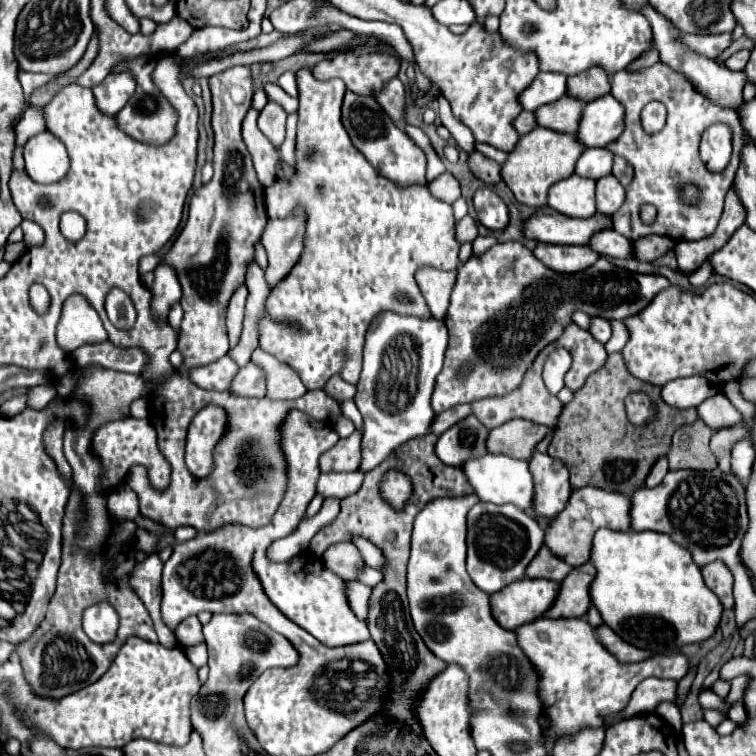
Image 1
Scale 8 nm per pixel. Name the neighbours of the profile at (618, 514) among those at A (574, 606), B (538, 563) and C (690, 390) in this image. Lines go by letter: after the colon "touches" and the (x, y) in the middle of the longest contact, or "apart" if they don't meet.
A: touches (581, 564)
B: touches (557, 556)
C: apart

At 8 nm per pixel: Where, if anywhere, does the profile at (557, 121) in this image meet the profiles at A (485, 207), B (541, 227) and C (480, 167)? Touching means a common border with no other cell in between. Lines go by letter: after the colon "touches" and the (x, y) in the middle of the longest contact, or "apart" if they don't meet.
A: apart
B: apart
C: apart

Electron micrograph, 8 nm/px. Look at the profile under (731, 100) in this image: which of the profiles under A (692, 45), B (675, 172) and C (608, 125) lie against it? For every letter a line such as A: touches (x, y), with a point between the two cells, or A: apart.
A: touches (693, 52)
B: touches (697, 89)
C: apart

